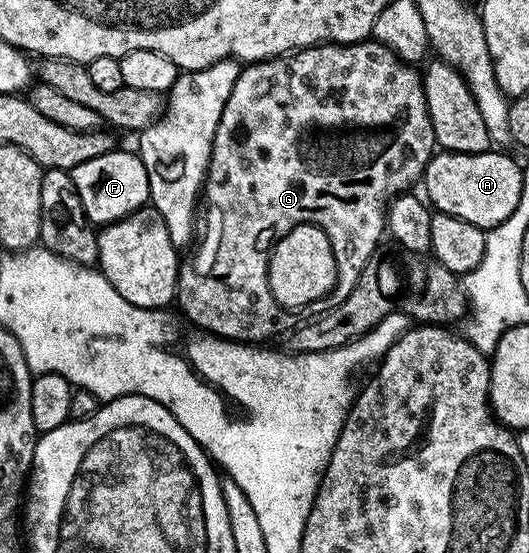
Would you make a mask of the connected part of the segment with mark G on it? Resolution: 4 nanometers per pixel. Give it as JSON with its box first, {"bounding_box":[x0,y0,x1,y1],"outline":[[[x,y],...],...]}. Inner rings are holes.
{"bounding_box":[177,38,437,346],"outline":[[[368,38],[356,44],[316,44],[313,48],[300,48],[285,56],[276,56],[273,60],[260,60],[257,64],[247,64],[240,71],[237,82],[233,86],[233,94],[229,94],[229,102],[225,102],[225,110],[221,114],[221,122],[217,122],[217,134],[211,147],[211,161],[207,167],[207,182],[203,186],[202,199],[207,204],[207,221],[202,221],[201,236],[203,241],[199,249],[191,257],[184,259],[179,266],[179,291],[177,304],[183,307],[182,315],[200,324],[204,333],[218,336],[221,340],[242,342],[248,346],[266,345],[266,340],[286,337],[297,327],[296,313],[288,311],[278,304],[273,294],[265,290],[265,257],[286,233],[288,229],[299,224],[315,224],[328,235],[336,256],[336,284],[325,300],[327,308],[336,308],[353,294],[353,286],[357,286],[357,278],[361,278],[361,270],[376,255],[375,247],[379,239],[385,236],[385,213],[389,201],[420,183],[427,164],[430,162],[437,145],[433,126],[429,118],[429,110],[425,102],[423,77],[410,63],[404,63],[385,45],[374,38]]]}

